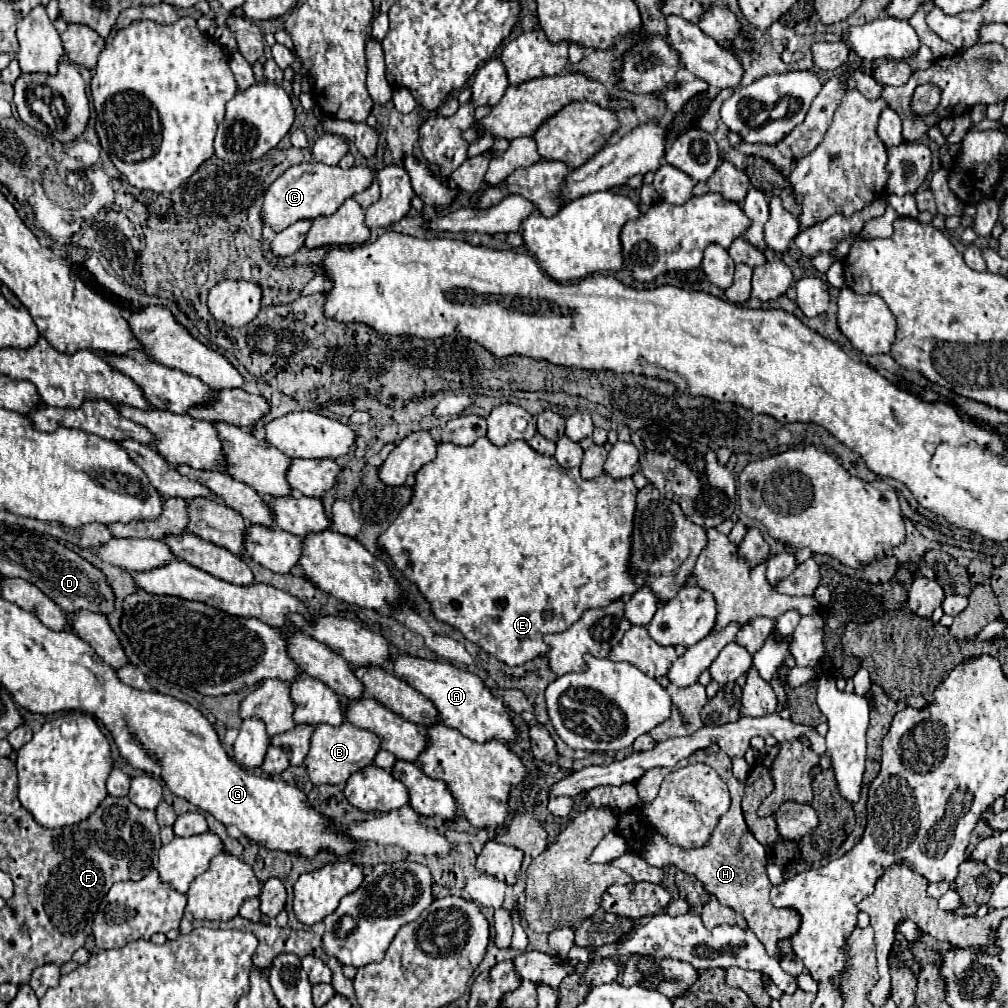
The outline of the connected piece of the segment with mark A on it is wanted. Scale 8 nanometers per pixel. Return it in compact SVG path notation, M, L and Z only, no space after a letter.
M398 654L396 658L390 658L390 662L394 674L400 680L408 682L412 688L422 692L428 700L432 700L442 724L458 728L466 738L472 738L476 742L492 738L500 742L510 742L516 738L516 726L508 716L508 708L504 708L500 698L492 696L492 692L476 674L456 668L446 660L424 660L410 654Z

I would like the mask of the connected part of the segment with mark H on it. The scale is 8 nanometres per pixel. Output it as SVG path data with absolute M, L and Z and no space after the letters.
M698 750L696 754L692 754L690 758L680 761L675 768L656 767L648 770L638 782L638 794L642 802L650 802L656 798L663 779L673 770L694 764L694 762L704 762L708 766L712 766L718 776L728 784L730 796L732 796L732 804L730 810L724 814L724 818L720 820L720 824L716 826L716 830L712 832L712 838L708 842L706 848L696 848L692 852L684 852L682 848L676 848L672 844L668 844L660 834L650 832L648 834L648 842L644 846L644 858L648 860L648 864L656 866L656 868L664 868L664 866L676 866L678 870L696 876L708 894L714 894L718 898L718 902L722 906L732 908L734 912L742 914L744 920L748 922L748 928L756 934L756 938L762 942L762 946L766 948L768 956L780 960L780 942L794 936L800 928L800 916L794 908L776 908L770 902L770 880L766 876L766 850L764 846L752 836L752 832L748 830L742 810L740 810L740 800L744 796L744 784L740 780L736 780L732 776L732 760L728 758L726 752L718 750L716 754L706 754L704 750Z

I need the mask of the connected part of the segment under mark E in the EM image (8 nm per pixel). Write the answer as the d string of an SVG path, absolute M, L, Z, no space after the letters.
M486 436L478 438L470 446L458 446L452 442L440 442L436 448L436 458L424 464L416 472L416 482L412 488L410 502L400 510L398 518L386 528L384 534L378 536L378 544L388 552L394 566L412 582L416 584L418 592L430 604L434 618L454 626L468 638L470 642L478 644L488 654L496 656L500 662L508 666L520 666L536 656L544 656L548 646L544 644L544 634L556 634L568 630L576 620L580 620L582 612L588 608L604 608L622 594L634 594L644 586L644 574L630 578L626 572L628 556L630 556L630 534L632 534L632 518L636 510L636 492L632 478L614 480L608 474L602 474L594 480L582 480L578 468L562 468L554 458L540 456L532 450L524 440L516 440L502 448L496 448Z

